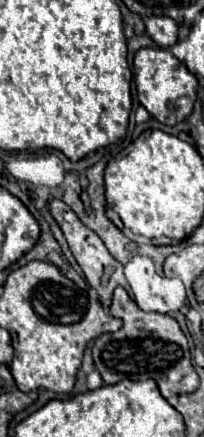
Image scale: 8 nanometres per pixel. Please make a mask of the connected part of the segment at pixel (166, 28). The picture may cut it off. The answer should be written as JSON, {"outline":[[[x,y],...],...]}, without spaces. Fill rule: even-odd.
{"outline":[[[148,17],[146,31],[160,47],[172,47],[178,41],[178,23],[172,17]]]}

